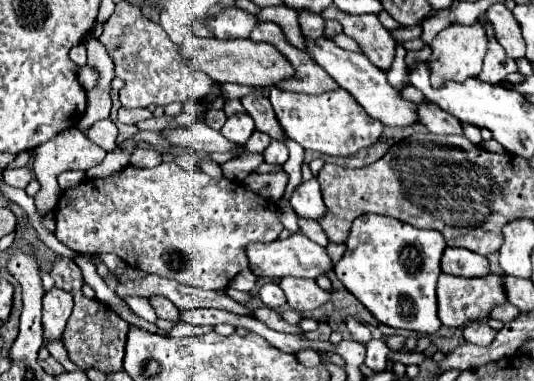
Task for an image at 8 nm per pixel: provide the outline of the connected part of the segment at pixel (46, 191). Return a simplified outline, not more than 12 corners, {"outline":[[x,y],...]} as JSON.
{"outline":[[77,127],[35,149],[39,215],[59,201],[57,175],[87,171],[105,151]]}

